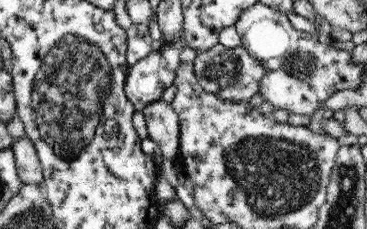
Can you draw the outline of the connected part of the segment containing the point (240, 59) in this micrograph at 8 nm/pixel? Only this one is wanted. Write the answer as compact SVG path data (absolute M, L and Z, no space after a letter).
M218 43L206 51L198 52L193 66L198 84L206 92L234 102L249 100L254 94L259 93L262 77L266 75L266 67L252 57L243 45L228 49Z

